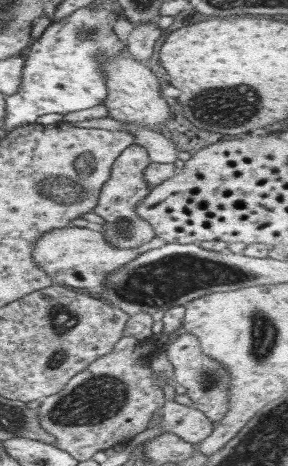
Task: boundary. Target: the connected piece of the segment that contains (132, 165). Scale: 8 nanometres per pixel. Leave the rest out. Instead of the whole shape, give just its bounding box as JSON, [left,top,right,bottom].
[92,145,155,249]

